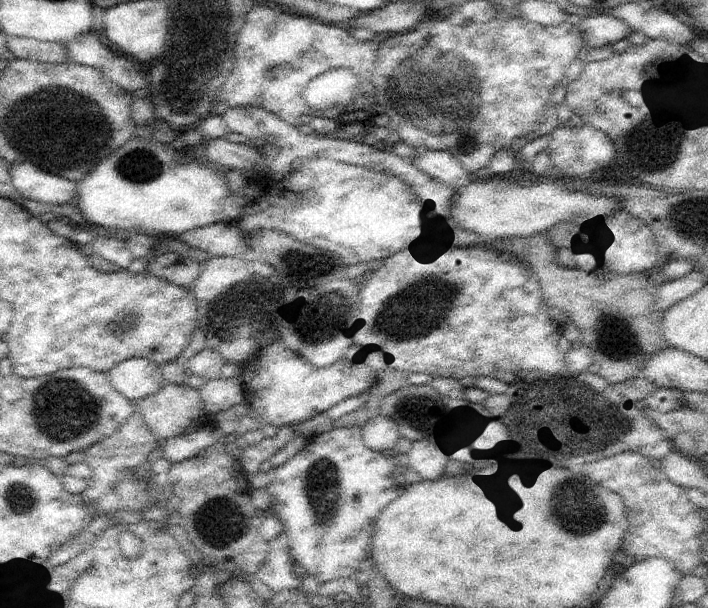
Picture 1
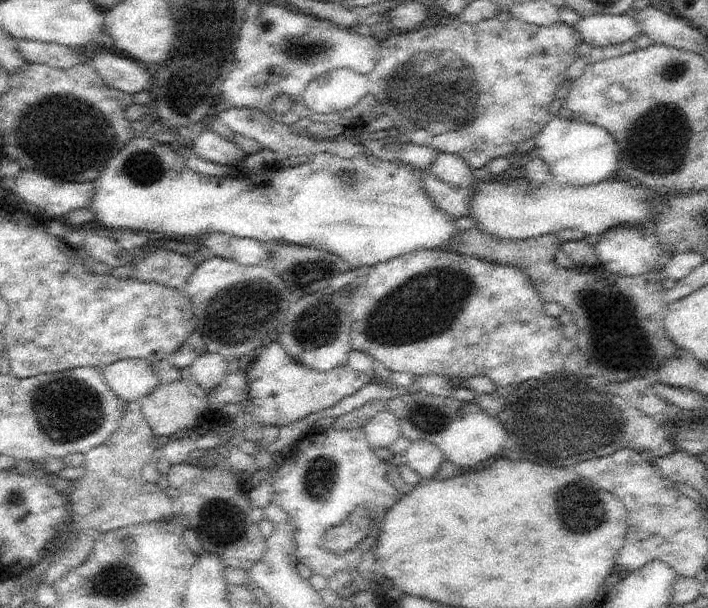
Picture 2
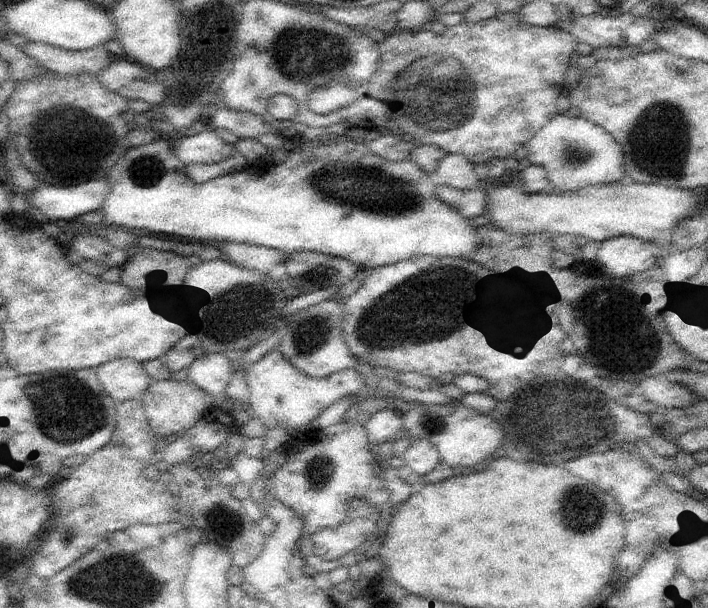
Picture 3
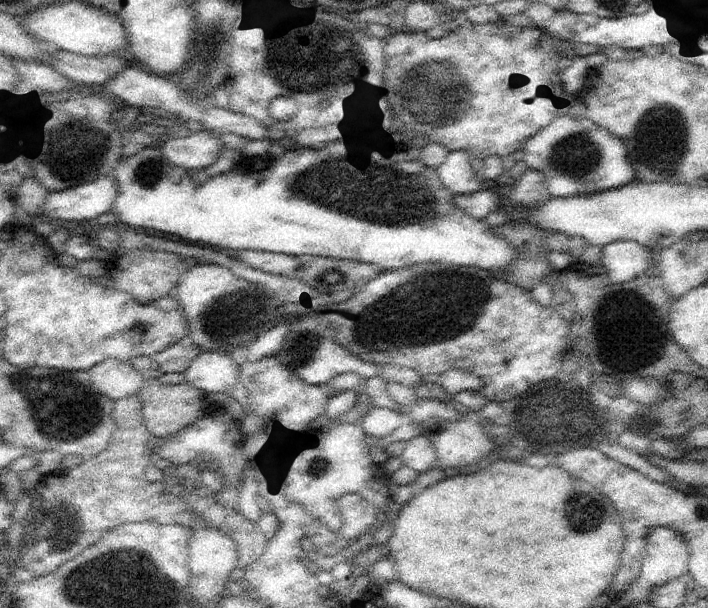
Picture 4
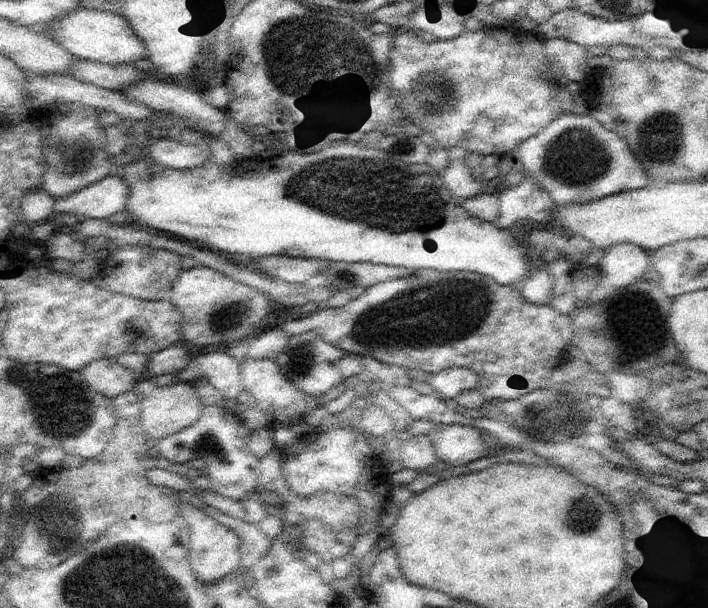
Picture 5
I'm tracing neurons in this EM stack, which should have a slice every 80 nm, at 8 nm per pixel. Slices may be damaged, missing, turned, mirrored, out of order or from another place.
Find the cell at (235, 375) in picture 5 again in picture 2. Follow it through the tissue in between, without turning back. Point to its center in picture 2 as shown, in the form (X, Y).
(210, 368)

